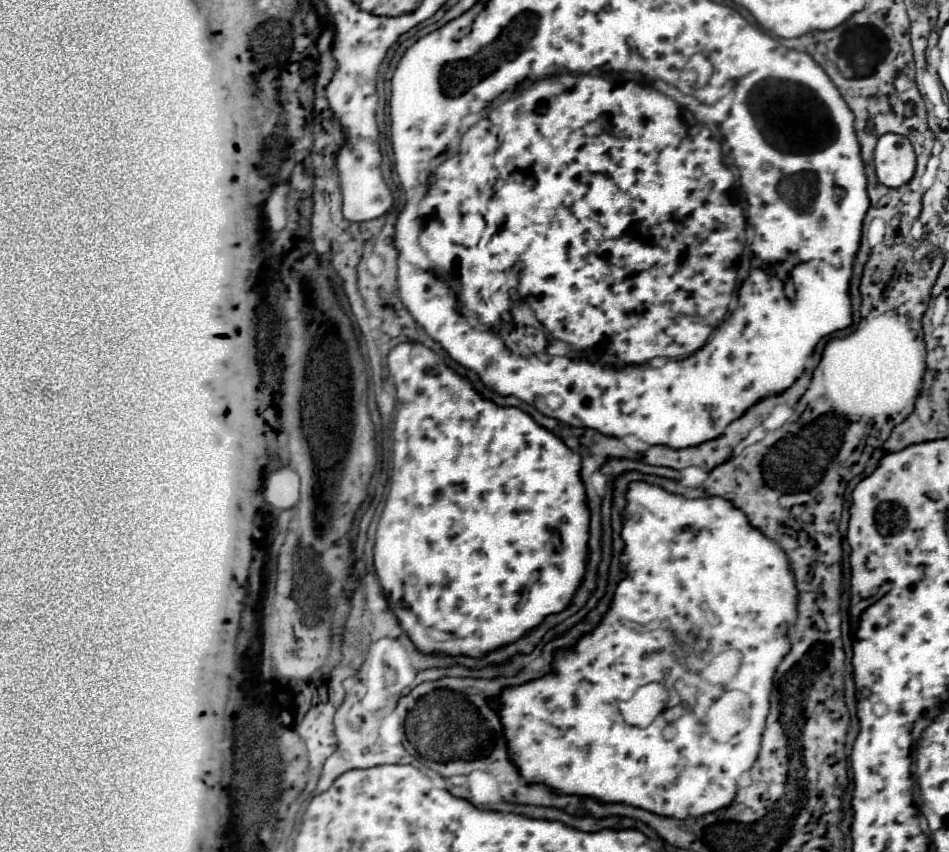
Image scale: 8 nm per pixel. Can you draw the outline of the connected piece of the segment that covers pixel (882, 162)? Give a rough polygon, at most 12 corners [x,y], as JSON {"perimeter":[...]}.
{"perimeter":[[883,134],[875,146],[875,172],[889,188],[915,172],[911,142]]}

